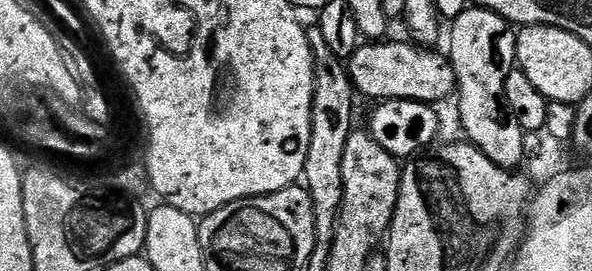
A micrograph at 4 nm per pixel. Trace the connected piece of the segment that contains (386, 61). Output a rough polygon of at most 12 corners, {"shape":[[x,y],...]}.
{"shape":[[404,41],[361,43],[346,66],[355,92],[437,103],[452,62]]}

